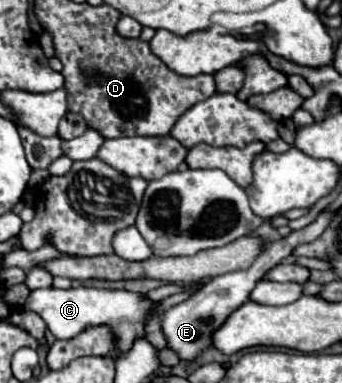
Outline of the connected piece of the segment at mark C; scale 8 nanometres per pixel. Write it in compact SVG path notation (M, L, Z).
M78 286L70 290L60 290L60 288L38 288L32 290L30 296L26 298L24 308L40 314L40 318L46 322L50 332L56 338L74 338L80 334L86 326L94 324L110 324L116 330L116 352L126 352L132 346L132 340L142 336L142 322L154 302L142 300L140 294L136 292L126 292L126 290L100 290L100 288L90 288L90 286Z

